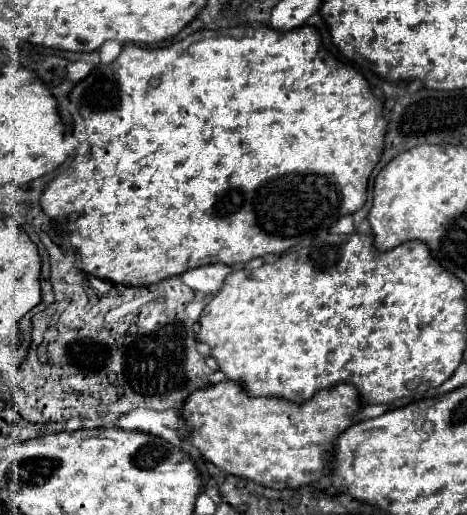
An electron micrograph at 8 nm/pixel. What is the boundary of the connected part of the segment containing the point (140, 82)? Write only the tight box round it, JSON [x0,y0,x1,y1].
[40,25,386,287]

